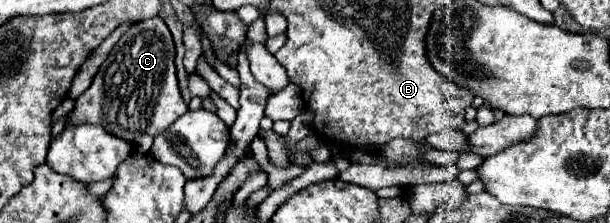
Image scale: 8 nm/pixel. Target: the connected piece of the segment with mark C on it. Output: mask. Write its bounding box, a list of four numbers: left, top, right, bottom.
[66,16,188,142]

